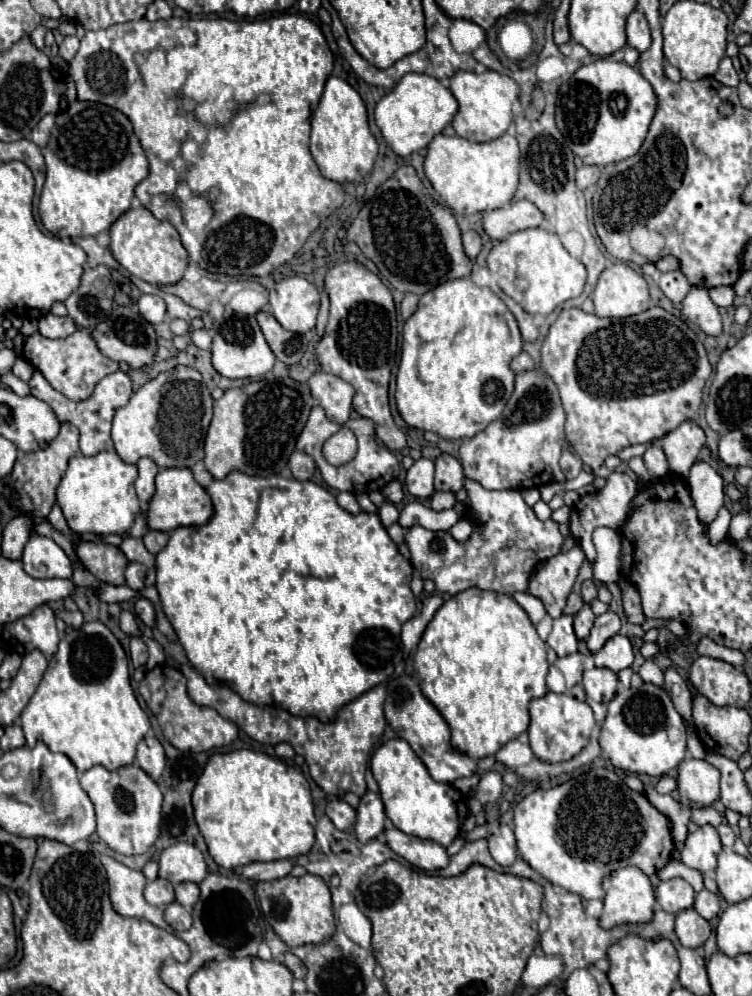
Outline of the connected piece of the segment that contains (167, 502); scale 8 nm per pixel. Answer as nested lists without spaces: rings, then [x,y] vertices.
[[[166,468],[160,470],[156,476],[156,494],[150,500],[148,508],[148,526],[152,530],[172,532],[180,526],[202,526],[214,514],[212,500],[208,492],[194,480],[188,468]]]

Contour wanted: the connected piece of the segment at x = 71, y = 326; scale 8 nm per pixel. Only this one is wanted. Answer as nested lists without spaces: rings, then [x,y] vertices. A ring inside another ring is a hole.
[[[46,314],[40,318],[38,322],[38,332],[46,338],[66,338],[68,334],[72,334],[76,330],[76,324],[68,318],[68,316],[54,316],[54,314]]]

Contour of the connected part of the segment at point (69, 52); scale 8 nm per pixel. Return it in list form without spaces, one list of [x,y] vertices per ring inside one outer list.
[[[66,36],[64,42],[60,44],[60,56],[62,56],[66,62],[70,62],[70,60],[74,58],[74,54],[78,52],[78,46],[80,46],[78,36]]]

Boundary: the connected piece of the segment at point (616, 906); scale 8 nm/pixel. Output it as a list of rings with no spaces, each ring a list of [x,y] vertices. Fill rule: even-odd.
[[[626,866],[620,868],[616,872],[612,872],[610,876],[604,878],[604,890],[606,890],[606,898],[604,898],[604,912],[600,916],[600,926],[604,930],[610,930],[618,924],[648,924],[654,916],[654,888],[648,880],[648,876],[636,868],[636,866]]]

